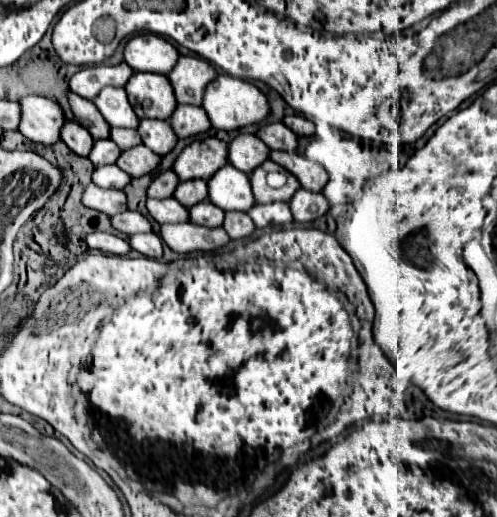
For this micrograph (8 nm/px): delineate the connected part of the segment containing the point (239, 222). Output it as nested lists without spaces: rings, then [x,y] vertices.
[[[227,211],[225,213],[225,223],[223,229],[229,233],[231,239],[239,241],[249,237],[255,231],[255,223],[247,213],[239,213],[239,211]]]

